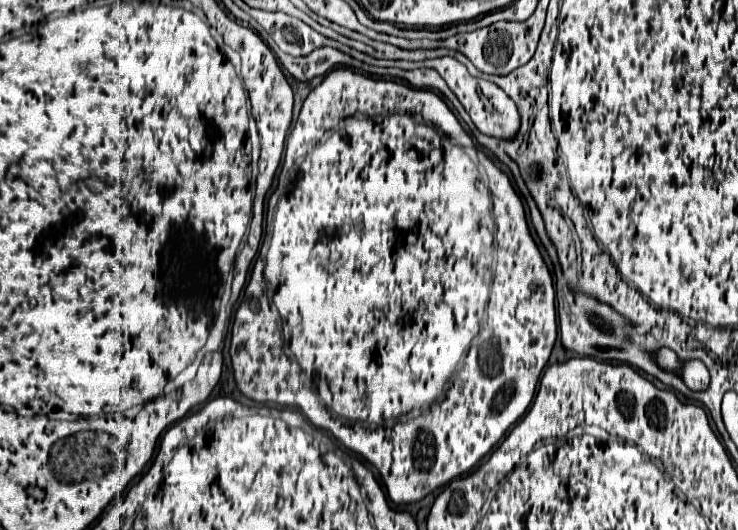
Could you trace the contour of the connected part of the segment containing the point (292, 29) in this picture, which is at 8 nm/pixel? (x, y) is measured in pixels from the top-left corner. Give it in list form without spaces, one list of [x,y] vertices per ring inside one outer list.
[[[253,11],[253,13],[255,15],[251,17],[273,37],[277,47],[287,55],[295,57],[309,55],[315,47],[325,47],[325,45],[349,53],[349,47],[319,35],[315,29],[311,29],[309,25],[305,25],[295,17],[289,17],[285,13],[269,13],[269,11]]]

